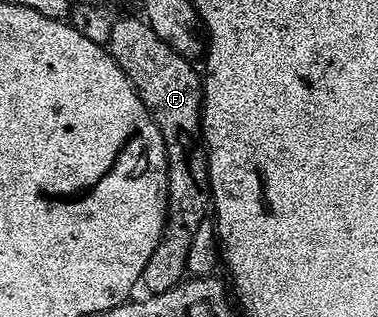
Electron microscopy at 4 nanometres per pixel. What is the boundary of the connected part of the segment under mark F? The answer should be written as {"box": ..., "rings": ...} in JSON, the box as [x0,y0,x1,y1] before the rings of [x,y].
{"box":[106,17,210,295],"rings":[[[140,17],[117,18],[112,25],[106,48],[114,62],[126,73],[138,97],[151,113],[164,138],[168,154],[168,222],[154,257],[146,261],[140,283],[148,295],[161,295],[185,278],[187,251],[191,239],[210,207],[208,189],[208,153],[200,134],[202,79],[191,62],[162,41]]]}

